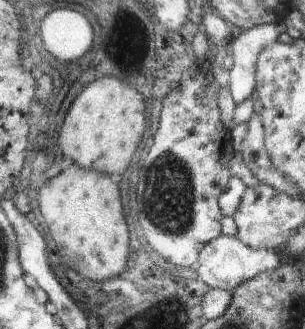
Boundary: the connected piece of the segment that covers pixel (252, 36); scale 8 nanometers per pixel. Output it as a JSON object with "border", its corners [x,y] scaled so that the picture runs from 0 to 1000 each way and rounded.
{"border":[[[921,67],[856,73],[748,125],[767,179],[767,201],[751,213],[751,264],[774,319],[833,280],[843,176],[859,152],[911,122],[931,91],[934,79]]]}

